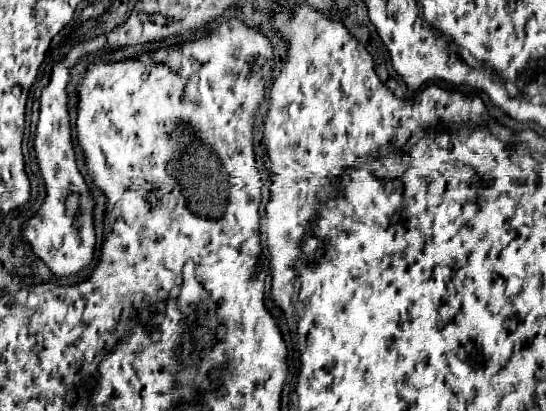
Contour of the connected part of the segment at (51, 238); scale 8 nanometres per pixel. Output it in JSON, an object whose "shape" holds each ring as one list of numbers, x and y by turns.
{"shape":[[68,54,50,72,50,82,40,96,40,116,34,138,36,164,46,186,46,198,38,212,22,224,22,240,30,246,56,276,70,276,90,264,94,254,94,228,92,228,92,196,84,182,84,176,76,168,76,158,70,144,70,126,66,110,66,82,68,70,78,62,80,56]]}

